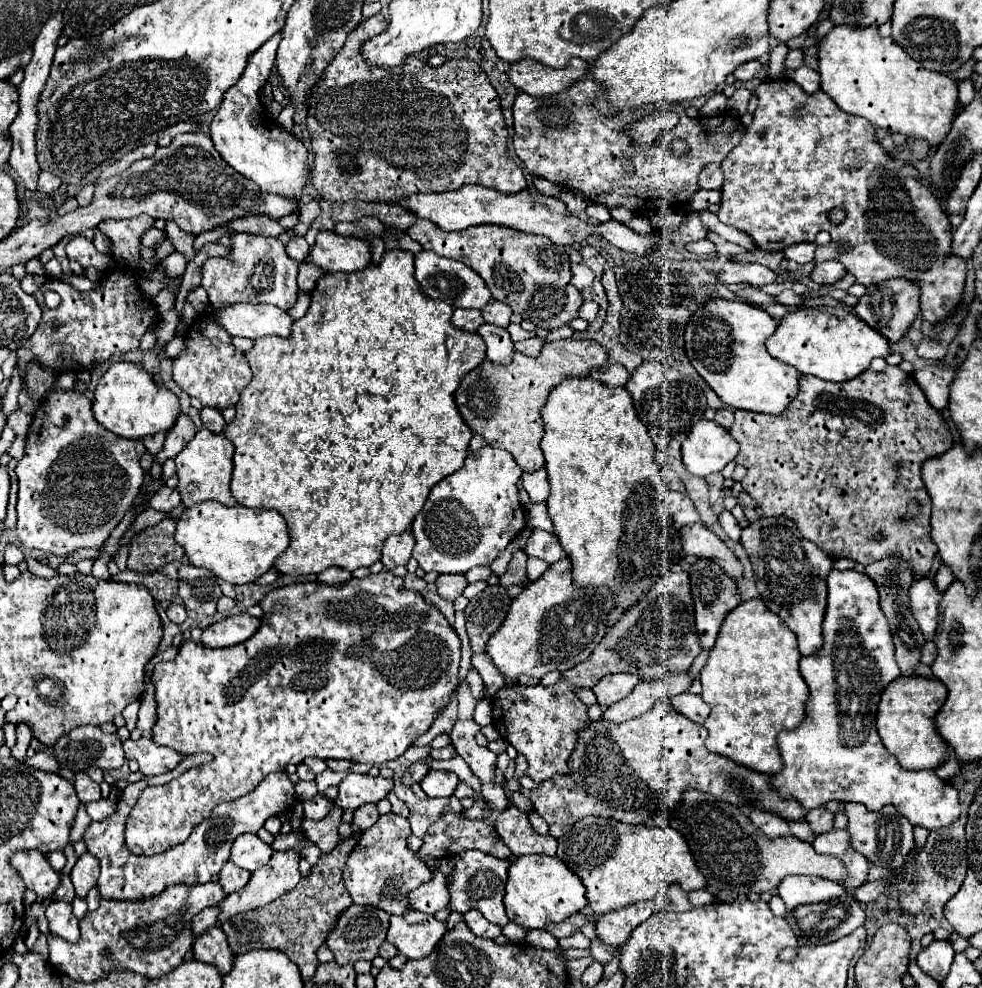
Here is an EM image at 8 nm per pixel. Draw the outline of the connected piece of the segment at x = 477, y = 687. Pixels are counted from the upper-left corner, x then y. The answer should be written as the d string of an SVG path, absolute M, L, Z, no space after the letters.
M470 669L470 671L468 671L468 675L466 675L466 679L468 679L470 687L472 687L474 697L476 697L476 699L480 699L480 693L482 693L482 677L478 675L478 671L476 671L476 669Z

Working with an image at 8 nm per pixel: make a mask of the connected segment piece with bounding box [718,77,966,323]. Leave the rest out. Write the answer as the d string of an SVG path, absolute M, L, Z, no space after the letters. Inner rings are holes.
M776 77L762 81L754 95L758 97L754 119L746 127L742 141L722 161L726 181L718 211L720 221L748 233L762 251L784 251L794 243L814 241L820 231L828 231L830 243L816 249L818 263L838 259L856 277L856 283L864 287L890 277L908 279L920 287L920 311L926 321L936 323L950 315L964 293L966 261L952 257L952 225L940 201L920 181L916 167L890 157L876 139L876 127L840 111L824 91L808 95L792 79ZM834 207L846 209L846 219L840 225L828 221L828 213ZM842 241L850 243L848 253L838 253Z

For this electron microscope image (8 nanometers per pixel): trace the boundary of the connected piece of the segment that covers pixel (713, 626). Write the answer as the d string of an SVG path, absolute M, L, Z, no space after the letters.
M696 559L690 567L690 585L692 585L692 597L694 597L694 617L696 617L696 633L700 639L700 647L710 651L714 647L714 641L718 637L720 625L726 619L726 615L742 601L736 589L736 581L732 581L726 571L712 559Z

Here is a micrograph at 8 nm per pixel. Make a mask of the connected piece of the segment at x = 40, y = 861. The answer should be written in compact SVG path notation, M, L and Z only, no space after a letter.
M18 851L10 857L10 863L20 873L26 887L40 899L52 895L60 885L60 875L50 867L48 859L40 851Z

